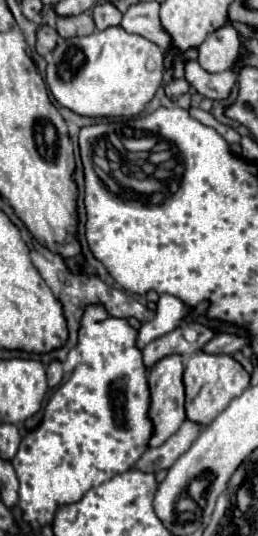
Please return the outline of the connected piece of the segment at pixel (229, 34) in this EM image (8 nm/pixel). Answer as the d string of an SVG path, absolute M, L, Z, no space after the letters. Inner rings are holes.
M231 24L223 26L199 46L199 64L207 72L225 72L235 64L239 48L239 32Z

